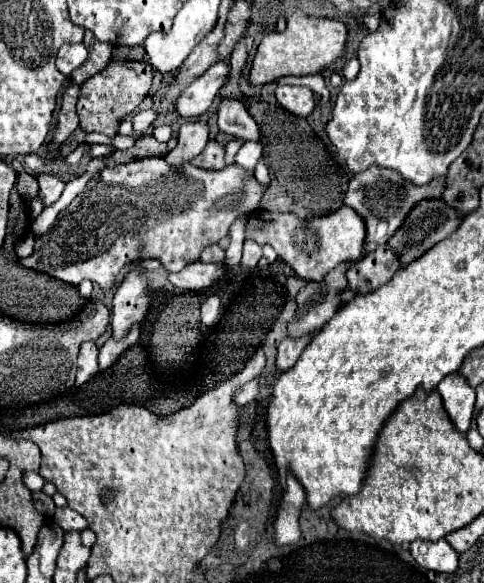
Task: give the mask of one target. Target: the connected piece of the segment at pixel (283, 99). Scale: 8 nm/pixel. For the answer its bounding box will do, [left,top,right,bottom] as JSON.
[276,85,314,117]

